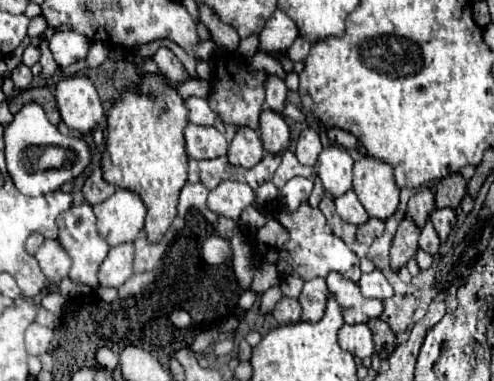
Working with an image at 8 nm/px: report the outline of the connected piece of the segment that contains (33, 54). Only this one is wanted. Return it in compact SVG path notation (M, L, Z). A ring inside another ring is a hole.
M29 45L29 47L23 51L23 63L25 63L27 67L33 67L33 65L39 61L39 57L41 57L41 49L35 47L35 45Z

